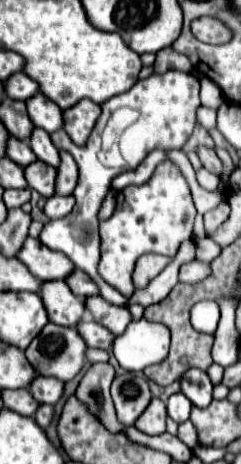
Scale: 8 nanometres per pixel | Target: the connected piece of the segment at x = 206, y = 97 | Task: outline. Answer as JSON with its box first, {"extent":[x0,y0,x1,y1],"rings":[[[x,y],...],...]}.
{"extent":[201,79,223,109],"rings":[[[203,79],[201,81],[201,105],[217,109],[221,105],[221,99],[223,99],[221,87],[211,79]]]}

